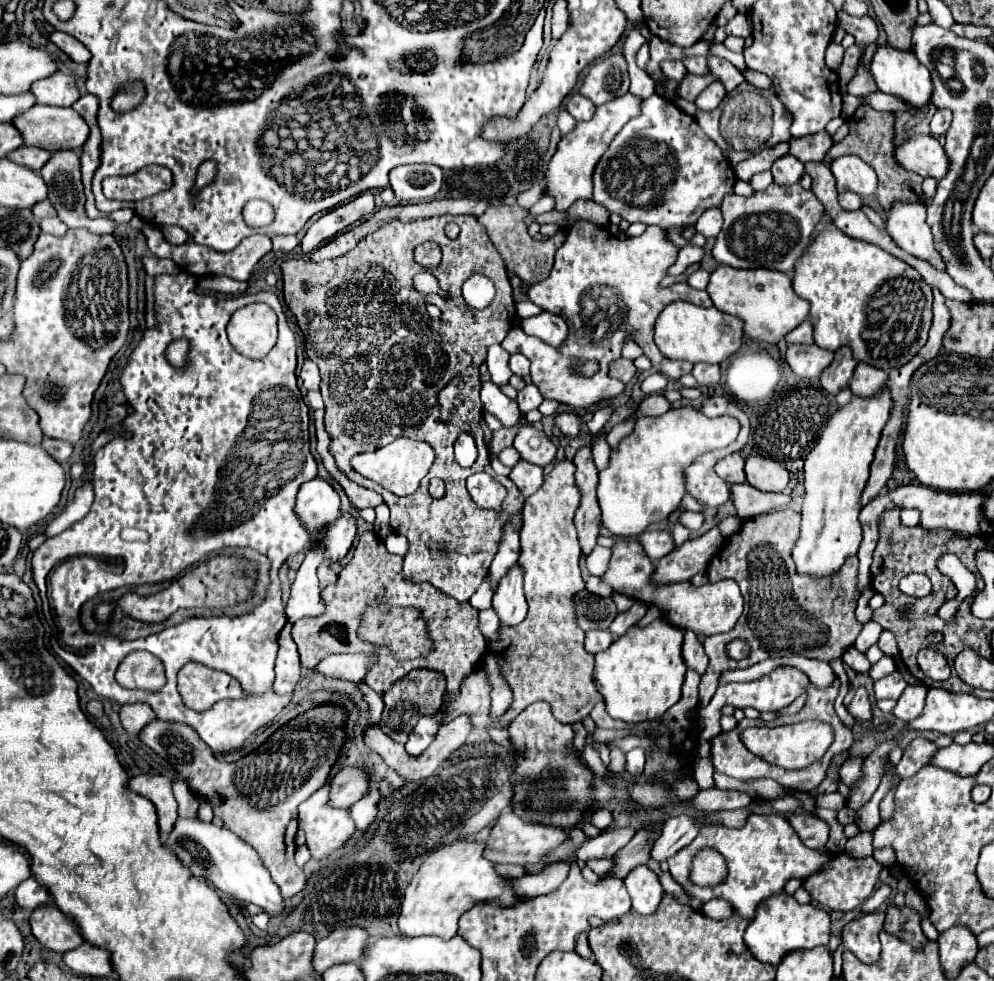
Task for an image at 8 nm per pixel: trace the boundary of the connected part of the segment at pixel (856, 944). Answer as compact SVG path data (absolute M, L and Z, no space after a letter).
M868 913L850 921L842 931L844 947L850 949L860 961L878 961L878 933L882 931L882 913Z

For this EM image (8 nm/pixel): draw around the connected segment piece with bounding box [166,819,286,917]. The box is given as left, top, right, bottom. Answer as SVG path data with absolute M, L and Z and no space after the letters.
M178 819L166 841L166 847L170 847L196 877L212 883L226 895L232 895L246 903L254 903L272 917L280 915L286 909L286 901L280 895L278 885L272 881L268 869L262 865L258 853L228 829L220 829L198 819Z

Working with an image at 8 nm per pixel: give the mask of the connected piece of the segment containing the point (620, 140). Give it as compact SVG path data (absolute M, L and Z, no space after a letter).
M652 95L640 103L640 115L630 119L622 131L612 139L608 151L598 161L592 181L594 193L592 201L606 207L610 213L618 213L622 219L634 223L642 221L646 225L658 225L664 229L680 229L686 225L696 225L698 217L710 209L720 207L722 197L732 193L736 175L732 165L720 153L720 147L702 135L696 119L680 111L674 101L668 101L660 95Z

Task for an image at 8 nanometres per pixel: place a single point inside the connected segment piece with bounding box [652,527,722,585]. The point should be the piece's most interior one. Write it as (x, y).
(684, 562)

